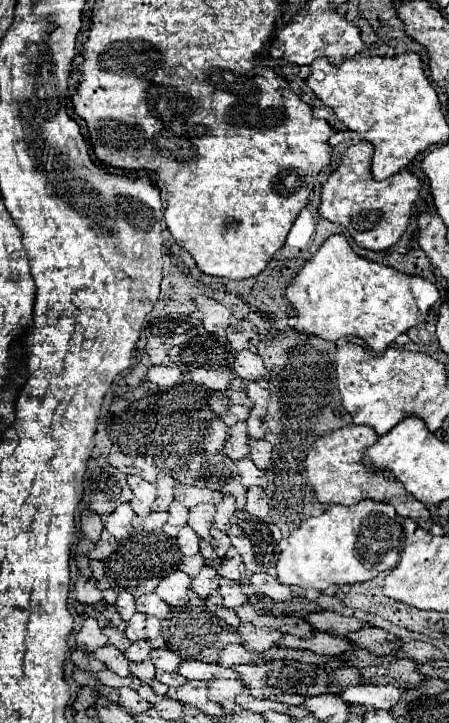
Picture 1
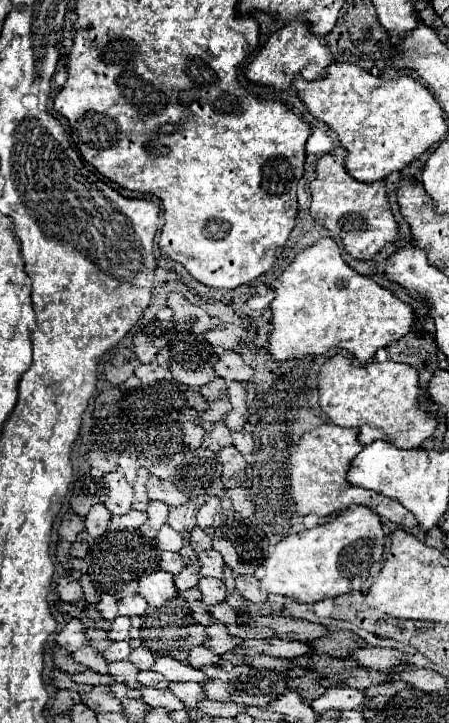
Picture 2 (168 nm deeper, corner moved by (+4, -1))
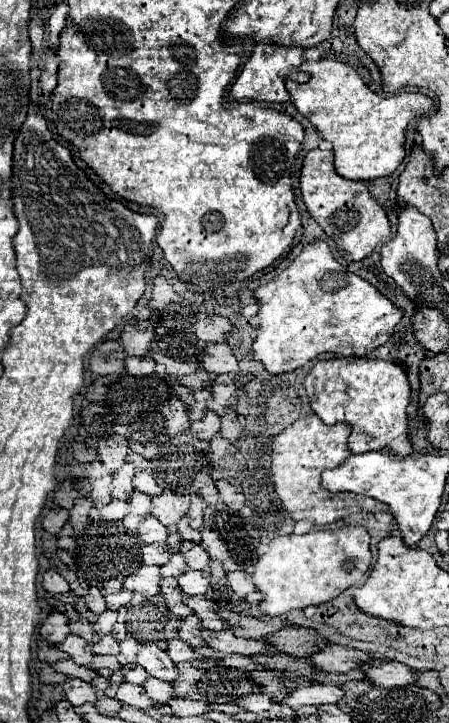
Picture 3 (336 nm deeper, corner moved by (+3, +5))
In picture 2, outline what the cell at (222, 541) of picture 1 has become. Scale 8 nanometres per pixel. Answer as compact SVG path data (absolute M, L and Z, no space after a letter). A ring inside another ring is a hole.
M195 527L191 533L191 545L196 552L212 549L212 539L199 527Z

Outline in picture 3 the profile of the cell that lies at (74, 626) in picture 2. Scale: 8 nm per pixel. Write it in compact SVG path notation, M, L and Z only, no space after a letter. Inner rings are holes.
M51 613L39 627L39 633L53 645L59 645L69 635L69 617L65 613Z

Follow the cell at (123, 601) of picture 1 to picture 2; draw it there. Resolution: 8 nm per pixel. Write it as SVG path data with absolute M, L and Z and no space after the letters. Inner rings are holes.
M106 593L100 595L100 603L96 605L96 609L98 609L98 613L100 613L104 619L108 619L108 621L112 621L112 619L118 615L116 599L114 599L112 595L106 595Z

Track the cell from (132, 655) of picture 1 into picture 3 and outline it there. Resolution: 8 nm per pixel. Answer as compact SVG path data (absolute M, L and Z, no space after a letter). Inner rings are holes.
M103 635L99 641L93 643L93 653L97 655L117 655L119 653L119 641L113 635Z

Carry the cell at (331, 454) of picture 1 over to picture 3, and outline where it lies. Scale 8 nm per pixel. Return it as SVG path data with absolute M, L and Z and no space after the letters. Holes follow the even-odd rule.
M317 415L301 417L293 425L289 425L283 433L273 437L271 443L271 477L275 485L275 493L285 511L289 511L291 519L311 519L315 525L327 525L341 517L353 515L357 511L387 511L389 507L377 499L363 497L354 493L331 493L321 487L321 473L327 469L339 467L349 455L351 449L347 445L347 437L351 433L349 423L325 425Z

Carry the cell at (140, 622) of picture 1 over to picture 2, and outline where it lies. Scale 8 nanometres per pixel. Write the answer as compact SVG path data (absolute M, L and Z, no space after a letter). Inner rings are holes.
M116 617L112 621L112 627L108 631L108 639L112 641L128 641L130 635L128 635L128 629L130 629L130 619L128 617Z

